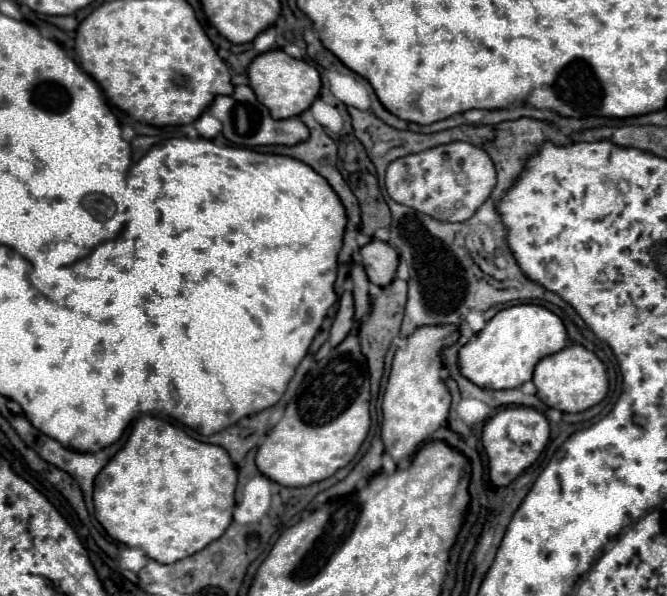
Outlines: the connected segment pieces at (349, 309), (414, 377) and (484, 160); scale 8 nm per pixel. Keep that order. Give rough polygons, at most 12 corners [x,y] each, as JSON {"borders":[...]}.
{"borders":[[[341,298],[331,326],[329,344],[335,348],[353,326],[353,298]],[[457,326],[419,328],[383,394],[381,440],[397,468],[445,424],[441,348]],[[449,142],[393,160],[387,194],[443,222],[489,198],[487,152]]]}

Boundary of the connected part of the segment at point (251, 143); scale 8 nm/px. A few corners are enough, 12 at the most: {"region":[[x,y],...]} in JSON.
{"region":[[249,86],[217,96],[209,114],[245,148],[307,140],[297,116],[271,118]]}

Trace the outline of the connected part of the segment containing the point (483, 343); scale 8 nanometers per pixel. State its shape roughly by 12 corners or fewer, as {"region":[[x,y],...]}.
{"region":[[543,306],[499,310],[459,350],[479,388],[519,388],[565,348]]}

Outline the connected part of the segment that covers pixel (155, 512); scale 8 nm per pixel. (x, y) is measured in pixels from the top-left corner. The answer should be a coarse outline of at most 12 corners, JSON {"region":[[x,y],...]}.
{"region":[[139,416],[95,516],[159,564],[233,520],[235,464]]}

